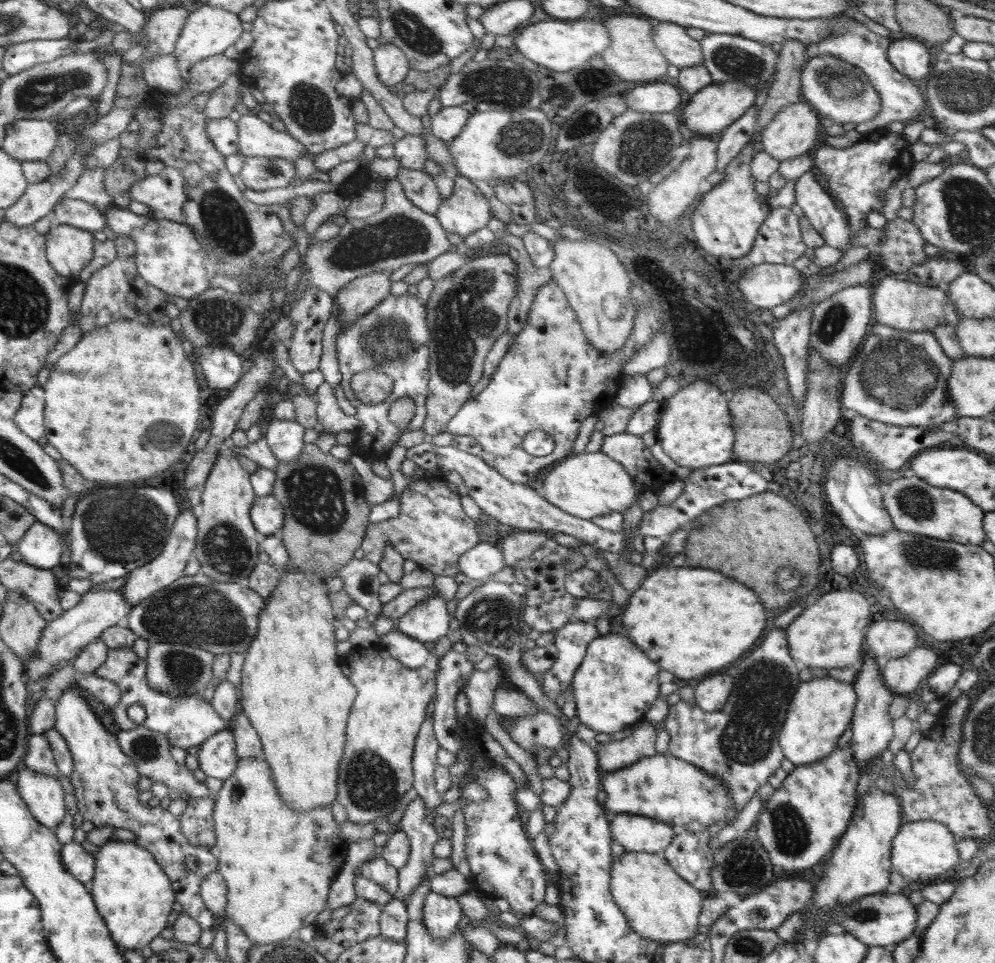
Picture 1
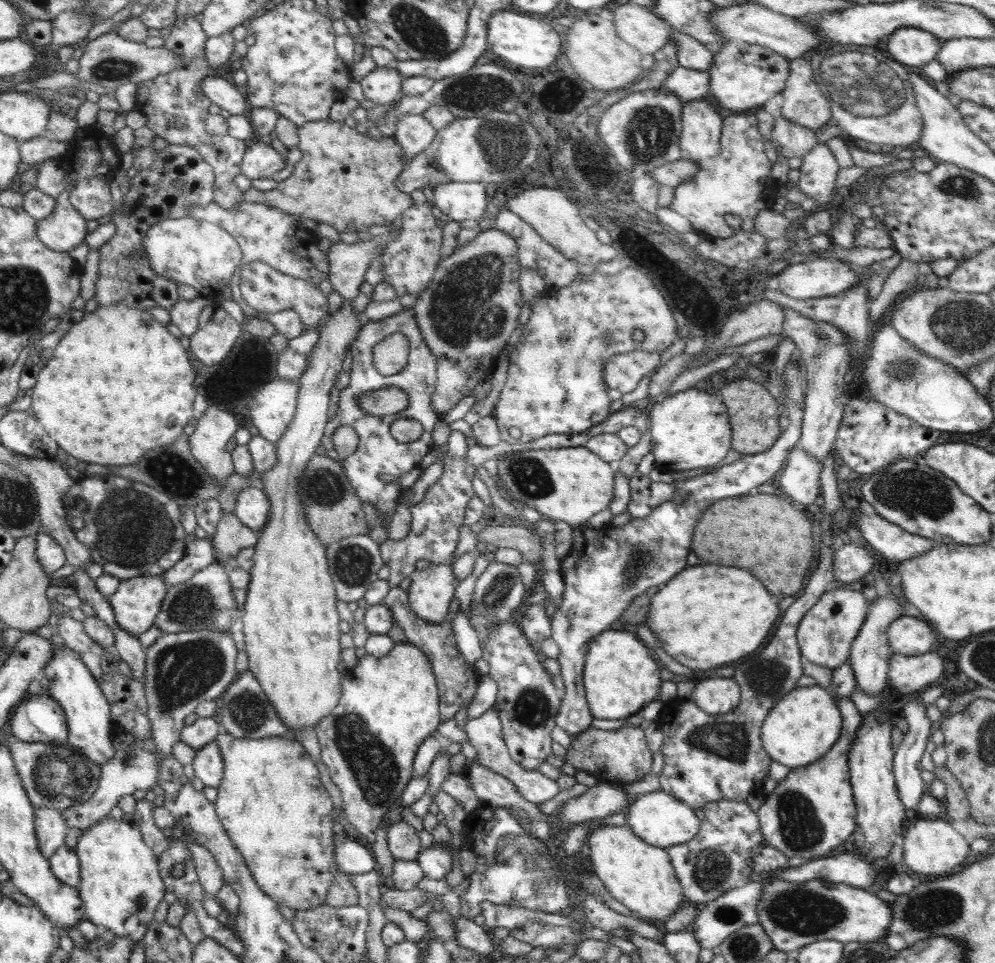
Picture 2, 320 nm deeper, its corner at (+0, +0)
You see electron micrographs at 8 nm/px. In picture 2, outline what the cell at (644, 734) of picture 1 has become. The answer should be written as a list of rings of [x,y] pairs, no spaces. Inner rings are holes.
[[[636,723],[630,727],[622,726],[618,730],[600,730],[590,726],[581,734],[573,736],[565,760],[577,771],[584,770],[598,781],[632,783],[651,771],[652,752],[645,741],[645,730]]]

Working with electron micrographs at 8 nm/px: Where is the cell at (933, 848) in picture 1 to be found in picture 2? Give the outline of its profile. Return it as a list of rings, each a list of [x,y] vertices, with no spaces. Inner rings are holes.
[[[920,819],[904,832],[904,862],[910,873],[917,874],[955,874],[968,857],[969,843],[948,822],[940,819]]]

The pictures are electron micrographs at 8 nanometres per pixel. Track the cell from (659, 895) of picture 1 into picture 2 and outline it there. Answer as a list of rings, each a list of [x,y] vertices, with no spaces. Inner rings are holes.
[[[627,824],[620,826],[603,825],[587,835],[590,848],[590,862],[596,877],[604,887],[636,918],[662,926],[686,904],[682,886],[675,876],[670,858],[664,849],[650,846],[636,836]]]

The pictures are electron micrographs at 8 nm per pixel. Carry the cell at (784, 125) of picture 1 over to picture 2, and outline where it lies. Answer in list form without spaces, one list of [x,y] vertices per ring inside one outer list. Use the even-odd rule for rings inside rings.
[[[808,57],[791,59],[789,77],[781,94],[784,96],[781,115],[796,125],[815,132],[832,123],[829,99],[814,82]]]

